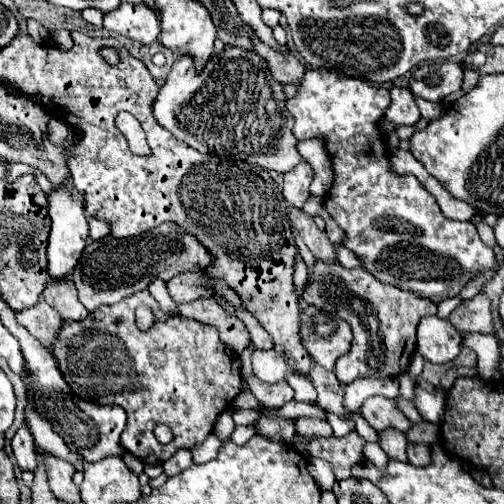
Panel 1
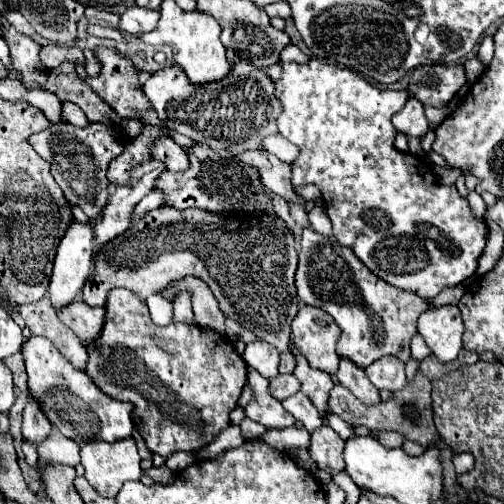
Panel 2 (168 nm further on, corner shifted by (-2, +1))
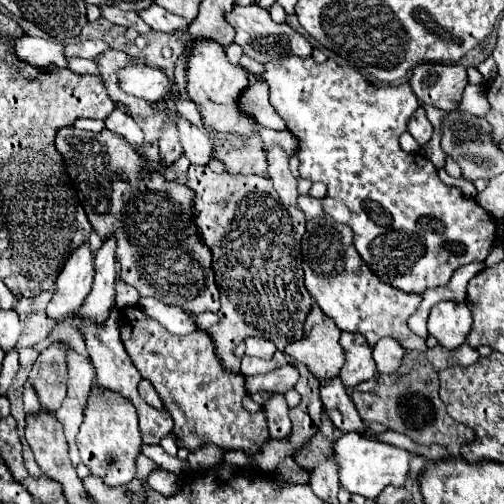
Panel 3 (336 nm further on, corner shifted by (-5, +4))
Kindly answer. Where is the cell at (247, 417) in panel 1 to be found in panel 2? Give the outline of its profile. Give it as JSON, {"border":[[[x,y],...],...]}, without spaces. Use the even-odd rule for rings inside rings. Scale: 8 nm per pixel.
{"border":[[[247,367],[247,385],[255,391],[255,397],[245,407],[245,415],[267,429],[285,429],[295,423],[293,415],[283,409],[281,401],[273,399],[269,393],[269,379],[263,379],[259,371]]]}

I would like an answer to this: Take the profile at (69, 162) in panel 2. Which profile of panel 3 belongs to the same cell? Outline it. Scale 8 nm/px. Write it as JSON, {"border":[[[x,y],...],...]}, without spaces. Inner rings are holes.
{"border":[[[60,128],[54,138],[56,150],[62,160],[70,166],[70,180],[82,206],[86,208],[86,216],[100,238],[106,238],[110,232],[118,236],[118,264],[120,276],[130,286],[134,286],[140,296],[154,296],[166,304],[176,304],[180,308],[190,310],[192,314],[202,312],[218,312],[218,288],[212,272],[212,256],[210,250],[200,244],[194,226],[192,226],[192,208],[188,206],[192,200],[190,190],[184,184],[168,184],[160,172],[148,174],[142,166],[144,158],[138,156],[134,146],[120,134],[110,130],[90,132],[90,130],[74,130],[74,134],[66,134],[66,128]]]}

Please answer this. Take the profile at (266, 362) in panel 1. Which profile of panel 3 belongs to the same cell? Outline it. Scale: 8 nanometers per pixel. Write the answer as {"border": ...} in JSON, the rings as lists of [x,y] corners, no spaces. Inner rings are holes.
{"border":[[[246,338],[246,354],[248,356],[256,356],[256,358],[264,358],[264,360],[272,360],[276,346],[264,338]]]}

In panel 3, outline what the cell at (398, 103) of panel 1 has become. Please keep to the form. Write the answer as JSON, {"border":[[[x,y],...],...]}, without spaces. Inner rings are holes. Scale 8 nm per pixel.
{"border":[[[420,106],[420,108],[412,114],[412,118],[408,120],[408,132],[414,136],[414,140],[416,140],[420,146],[424,146],[424,144],[430,140],[430,136],[432,136],[432,124],[428,122],[426,112],[424,112],[422,106]]]}

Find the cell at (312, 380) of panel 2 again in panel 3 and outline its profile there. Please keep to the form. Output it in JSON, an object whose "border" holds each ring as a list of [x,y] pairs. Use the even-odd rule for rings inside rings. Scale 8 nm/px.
{"border":[[[338,376],[320,382],[320,400],[334,428],[338,428],[340,432],[362,432],[362,420]]]}

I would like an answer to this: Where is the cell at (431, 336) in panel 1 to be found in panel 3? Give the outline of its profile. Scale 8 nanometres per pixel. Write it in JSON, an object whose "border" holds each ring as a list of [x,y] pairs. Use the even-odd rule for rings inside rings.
{"border":[[[438,302],[428,316],[428,332],[444,348],[458,348],[466,342],[466,336],[472,326],[472,316],[466,304],[456,302]]]}

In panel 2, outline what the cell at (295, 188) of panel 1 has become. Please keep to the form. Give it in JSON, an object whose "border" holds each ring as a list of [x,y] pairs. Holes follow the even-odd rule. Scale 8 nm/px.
{"border":[[[311,59],[309,63],[305,65],[299,65],[299,63],[283,63],[281,65],[283,71],[281,71],[281,79],[275,81],[275,97],[281,101],[281,115],[277,117],[277,127],[279,127],[279,133],[289,139],[293,145],[299,147],[299,157],[295,159],[295,167],[293,167],[293,175],[291,175],[291,183],[293,185],[307,185],[307,183],[313,183],[319,187],[321,195],[323,195],[323,201],[325,201],[325,209],[327,209],[327,215],[333,223],[333,235],[337,237],[339,243],[347,245],[353,249],[353,253],[365,263],[365,267],[375,273],[379,279],[387,281],[389,285],[395,285],[399,289],[405,289],[405,291],[413,291],[417,295],[421,295],[423,299],[433,299],[439,295],[441,289],[445,287],[455,287],[455,285],[461,285],[465,279],[469,279],[475,269],[477,269],[477,263],[479,263],[479,257],[485,249],[485,239],[487,239],[487,225],[483,219],[477,219],[473,213],[471,213],[471,207],[469,207],[469,201],[459,195],[457,187],[455,185],[439,185],[435,181],[435,175],[433,175],[433,169],[423,161],[423,159],[417,159],[413,155],[407,155],[407,153],[401,153],[395,149],[393,141],[395,141],[395,127],[391,123],[391,117],[395,113],[399,113],[407,99],[411,97],[409,91],[391,91],[391,89],[377,89],[377,87],[371,87],[363,77],[359,77],[357,73],[353,73],[351,69],[343,69],[343,67],[337,67],[337,65],[327,65],[327,63],[321,63],[319,59]]]}

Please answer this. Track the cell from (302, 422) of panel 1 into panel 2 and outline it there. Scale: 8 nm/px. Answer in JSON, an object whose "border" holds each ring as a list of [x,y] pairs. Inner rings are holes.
{"border":[[[327,423],[311,433],[309,455],[317,463],[315,477],[319,483],[331,483],[331,473],[337,473],[345,467],[343,445],[345,441],[331,427],[327,427]]]}

